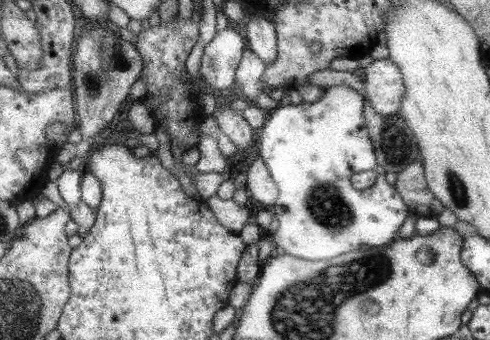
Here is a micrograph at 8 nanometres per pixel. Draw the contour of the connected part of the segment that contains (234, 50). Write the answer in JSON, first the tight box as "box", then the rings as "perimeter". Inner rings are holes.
{"box":[200,27,247,92],"perimeter":[[[231,27],[217,31],[212,41],[204,47],[200,73],[211,92],[230,88],[246,47],[247,39]]]}

